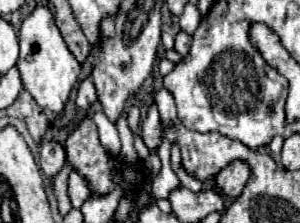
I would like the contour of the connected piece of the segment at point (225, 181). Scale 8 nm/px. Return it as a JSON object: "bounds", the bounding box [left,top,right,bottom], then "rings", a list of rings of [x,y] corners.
{"bounds":[216,159,250,199],"rings":[[[236,159],[216,175],[216,185],[218,185],[220,193],[224,193],[224,197],[234,199],[234,197],[238,197],[242,193],[248,179],[250,179],[248,163]]]}

